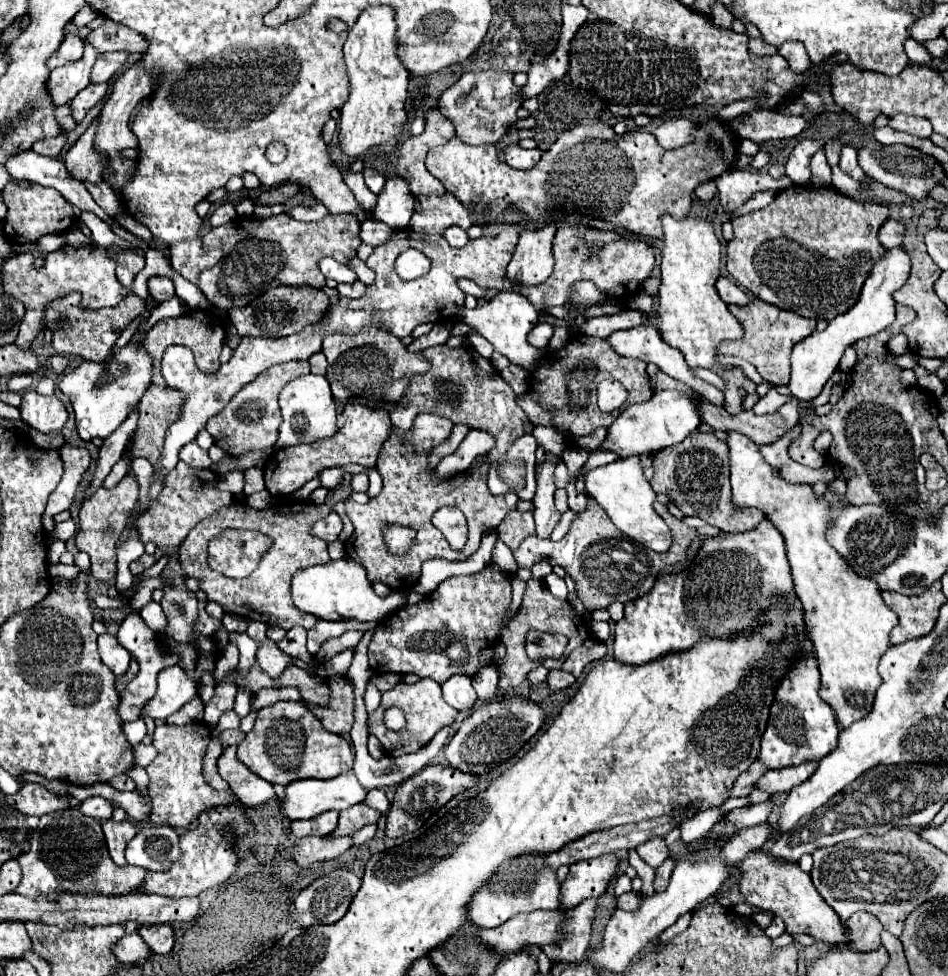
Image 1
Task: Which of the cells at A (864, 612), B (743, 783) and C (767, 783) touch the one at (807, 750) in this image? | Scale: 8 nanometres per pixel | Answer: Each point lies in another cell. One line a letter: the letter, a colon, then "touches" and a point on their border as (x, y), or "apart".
A: touches (819, 694)
B: touches (762, 764)
C: touches (792, 766)

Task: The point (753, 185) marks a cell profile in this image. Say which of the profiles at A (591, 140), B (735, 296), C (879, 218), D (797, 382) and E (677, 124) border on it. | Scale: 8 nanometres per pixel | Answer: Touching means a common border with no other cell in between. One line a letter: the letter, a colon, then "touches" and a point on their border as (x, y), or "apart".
A: touches (724, 173)
B: apart
C: touches (785, 188)
D: apart
E: apart

